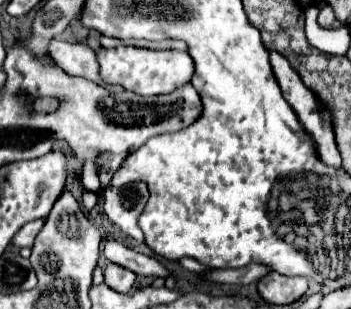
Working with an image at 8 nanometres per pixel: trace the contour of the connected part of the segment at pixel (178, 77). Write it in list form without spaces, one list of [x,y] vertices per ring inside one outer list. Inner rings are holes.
[[[116,47],[102,49],[98,53],[100,75],[104,83],[122,85],[126,91],[136,95],[162,95],[172,93],[190,83],[194,75],[194,63],[188,53],[182,51],[154,51],[154,49],[138,49],[138,47]]]

